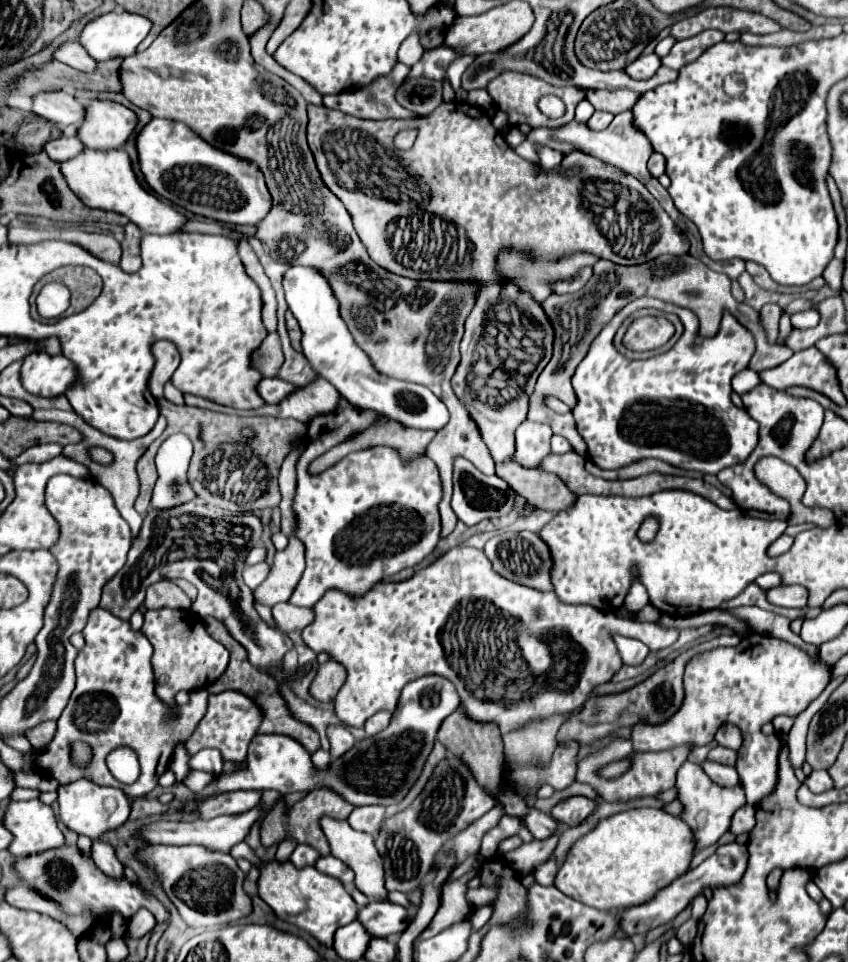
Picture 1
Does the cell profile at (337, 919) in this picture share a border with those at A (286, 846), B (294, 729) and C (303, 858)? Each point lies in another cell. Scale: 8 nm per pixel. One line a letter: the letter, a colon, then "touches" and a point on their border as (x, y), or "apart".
A: touches (281, 861)
B: apart
C: touches (299, 867)

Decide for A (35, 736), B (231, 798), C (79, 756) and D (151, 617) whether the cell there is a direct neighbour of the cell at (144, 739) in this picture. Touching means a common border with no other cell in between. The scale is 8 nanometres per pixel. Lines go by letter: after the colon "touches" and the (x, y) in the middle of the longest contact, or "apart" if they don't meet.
A: touches (50, 741)
B: apart
C: touches (72, 759)
D: touches (152, 672)

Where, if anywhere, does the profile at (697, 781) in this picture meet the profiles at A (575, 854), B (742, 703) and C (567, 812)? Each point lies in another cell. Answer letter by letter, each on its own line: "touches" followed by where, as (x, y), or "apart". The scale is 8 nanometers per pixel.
A: touches (691, 831)
B: touches (744, 792)
C: apart

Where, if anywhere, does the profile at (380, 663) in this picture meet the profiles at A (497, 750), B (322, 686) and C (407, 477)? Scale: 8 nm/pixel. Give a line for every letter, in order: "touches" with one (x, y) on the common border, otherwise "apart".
A: touches (480, 721)
B: touches (344, 677)
C: touches (347, 594)

